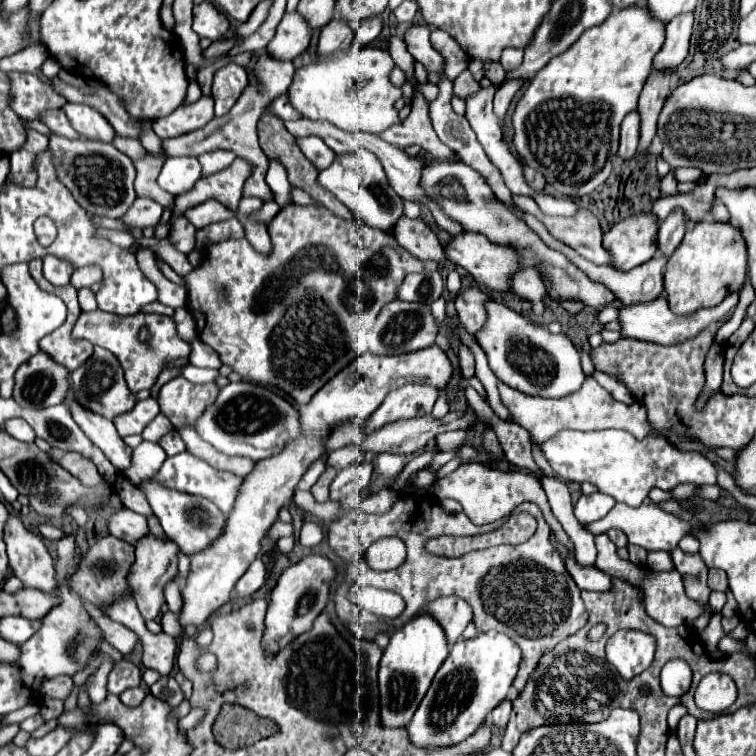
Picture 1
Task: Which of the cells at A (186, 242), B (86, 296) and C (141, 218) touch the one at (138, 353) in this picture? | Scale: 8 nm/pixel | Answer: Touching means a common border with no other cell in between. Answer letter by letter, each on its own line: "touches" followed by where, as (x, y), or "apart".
A: apart
B: touches (88, 311)
C: apart

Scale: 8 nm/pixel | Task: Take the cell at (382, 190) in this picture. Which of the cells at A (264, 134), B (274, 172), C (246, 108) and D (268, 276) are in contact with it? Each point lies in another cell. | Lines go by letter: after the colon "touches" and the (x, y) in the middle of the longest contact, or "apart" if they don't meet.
A: touches (333, 194)
B: apart
C: apart
D: touches (369, 225)

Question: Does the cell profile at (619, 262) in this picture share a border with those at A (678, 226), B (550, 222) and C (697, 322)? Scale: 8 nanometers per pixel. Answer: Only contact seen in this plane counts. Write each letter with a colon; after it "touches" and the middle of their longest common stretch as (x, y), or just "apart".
A: touches (656, 238)
B: touches (605, 249)
C: apart

